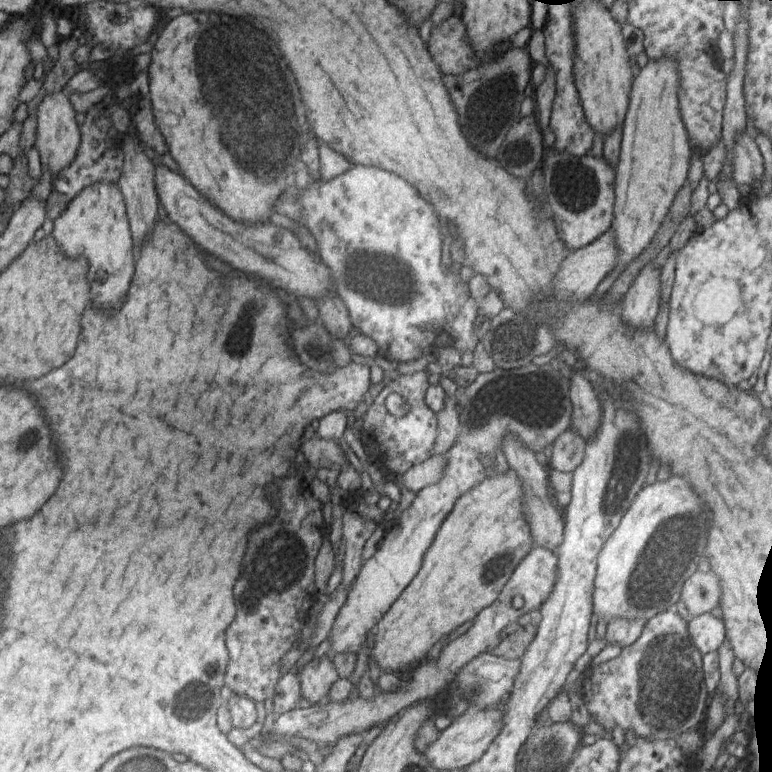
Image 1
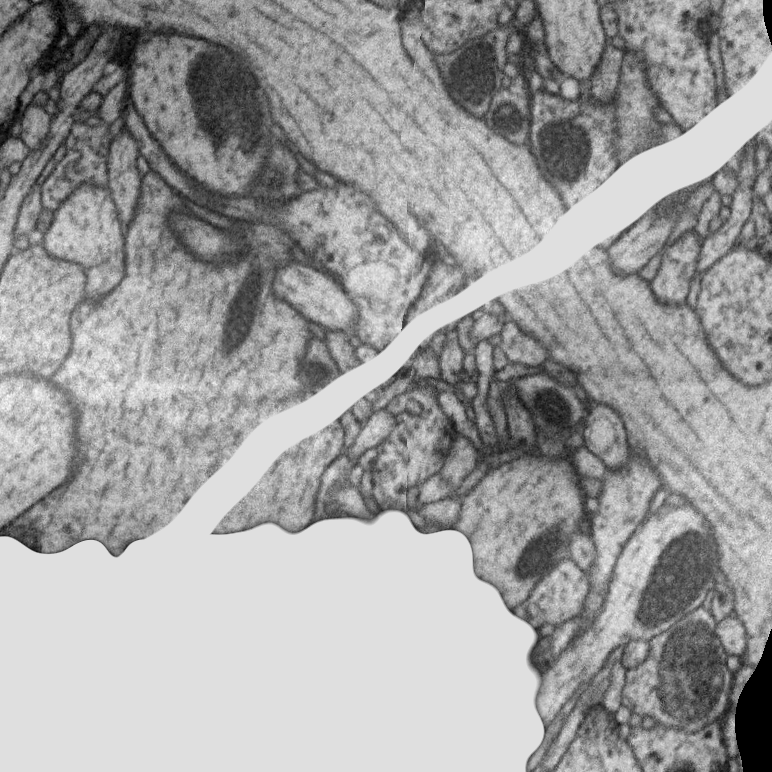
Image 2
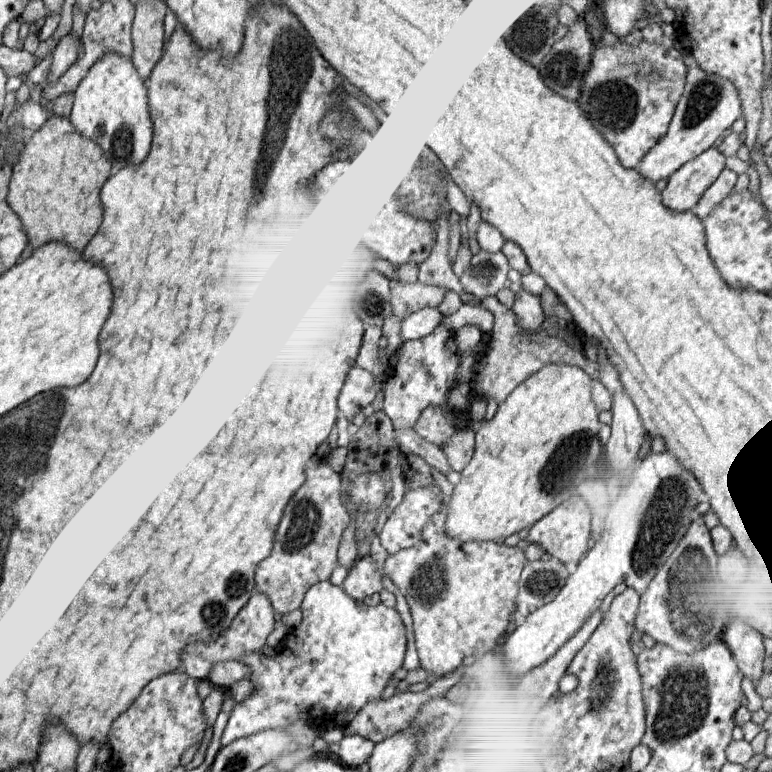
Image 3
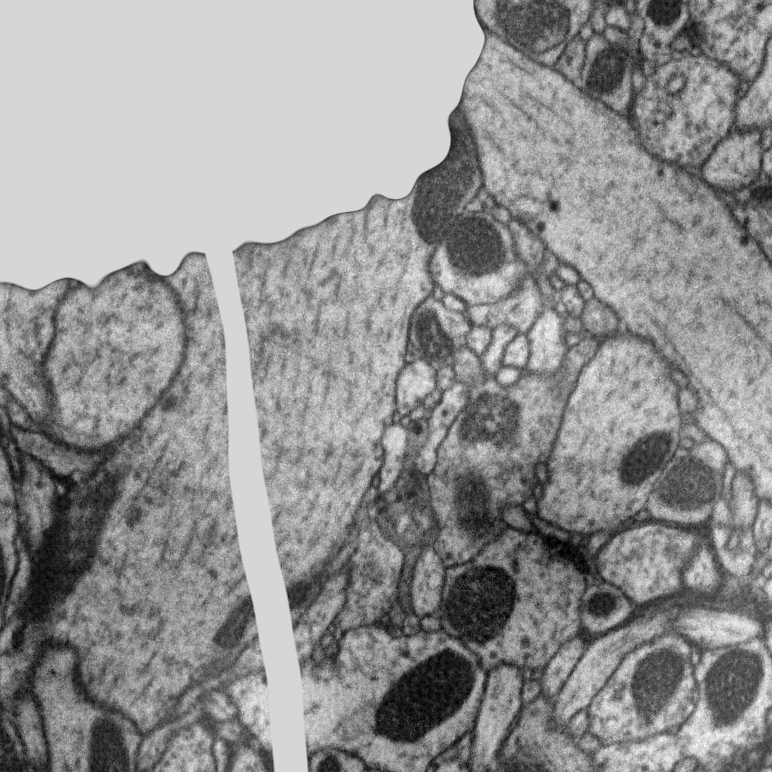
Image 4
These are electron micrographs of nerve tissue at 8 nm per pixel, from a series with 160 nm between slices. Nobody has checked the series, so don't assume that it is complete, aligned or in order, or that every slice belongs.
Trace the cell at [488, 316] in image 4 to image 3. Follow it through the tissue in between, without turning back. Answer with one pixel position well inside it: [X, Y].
[488, 273]

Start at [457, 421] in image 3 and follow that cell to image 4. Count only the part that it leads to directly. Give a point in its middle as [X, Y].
[487, 462]

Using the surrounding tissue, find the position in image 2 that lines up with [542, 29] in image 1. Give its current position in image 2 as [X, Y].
[519, 0]

